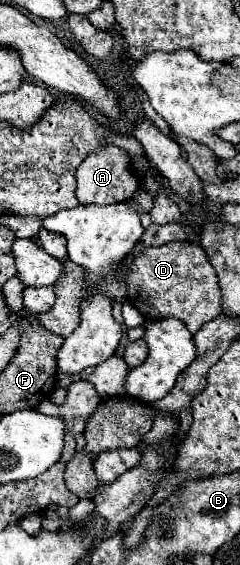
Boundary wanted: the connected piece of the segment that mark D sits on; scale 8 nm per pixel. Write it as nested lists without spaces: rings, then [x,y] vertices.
[[[174,241],[160,247],[148,247],[134,257],[128,273],[128,301],[144,315],[144,319],[176,317],[184,321],[190,333],[220,313],[220,287],[214,267],[196,241]]]

